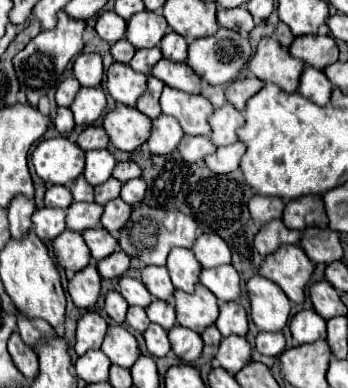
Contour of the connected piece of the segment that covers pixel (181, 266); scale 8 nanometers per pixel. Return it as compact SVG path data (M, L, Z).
M173 249L167 257L167 269L171 275L171 281L175 289L181 289L185 293L193 293L195 283L199 281L201 265L197 263L195 255L189 249Z

